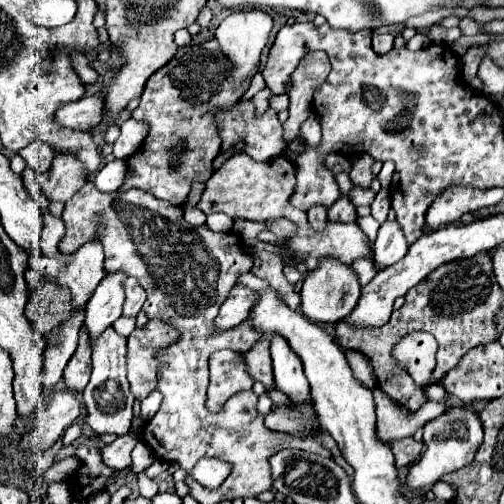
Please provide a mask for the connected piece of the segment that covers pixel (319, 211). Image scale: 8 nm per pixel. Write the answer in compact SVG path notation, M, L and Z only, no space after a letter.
M314 206L310 212L308 212L308 224L318 232L318 230L324 230L324 224L328 224L328 216L326 216L326 208L322 206Z

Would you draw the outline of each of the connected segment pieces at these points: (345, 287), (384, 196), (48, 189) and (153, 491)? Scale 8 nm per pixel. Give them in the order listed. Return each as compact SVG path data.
M324 258L320 260L320 266L306 274L306 280L302 284L302 312L304 316L315 323L336 323L344 319L354 310L361 296L358 276L352 272L350 266L334 260Z
M382 188L382 190L378 192L378 196L374 198L370 210L372 210L372 216L374 216L380 224L386 222L386 216L388 216L388 210L390 210L390 192L388 192L386 188Z
M56 154L54 166L38 176L38 186L48 200L68 202L76 190L80 190L86 182L84 166L72 154Z
M144 472L138 474L138 488L144 498L154 498L158 494L158 484L154 480L150 480Z

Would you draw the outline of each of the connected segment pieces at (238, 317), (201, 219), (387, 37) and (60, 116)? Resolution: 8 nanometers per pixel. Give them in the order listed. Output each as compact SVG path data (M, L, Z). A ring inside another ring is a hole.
M236 284L220 308L220 314L216 318L216 328L228 330L238 326L240 322L246 320L248 312L252 310L252 304L256 304L256 292L242 284Z
M184 208L184 216L186 216L186 220L192 224L192 226L202 226L204 222L206 222L206 214L202 212L202 210L198 210L198 208Z
M372 32L372 46L378 54L386 54L392 50L392 42L394 42L394 36L392 34L376 34Z
M92 94L62 106L56 112L56 122L60 126L68 126L76 130L92 130L102 122L102 116L104 116L104 98Z

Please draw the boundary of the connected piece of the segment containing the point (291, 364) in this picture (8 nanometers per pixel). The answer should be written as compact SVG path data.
M272 336L270 352L272 352L272 362L274 362L276 388L282 390L294 402L306 400L310 394L308 380L302 372L300 358L296 358L296 352L288 348L288 342L282 336Z

